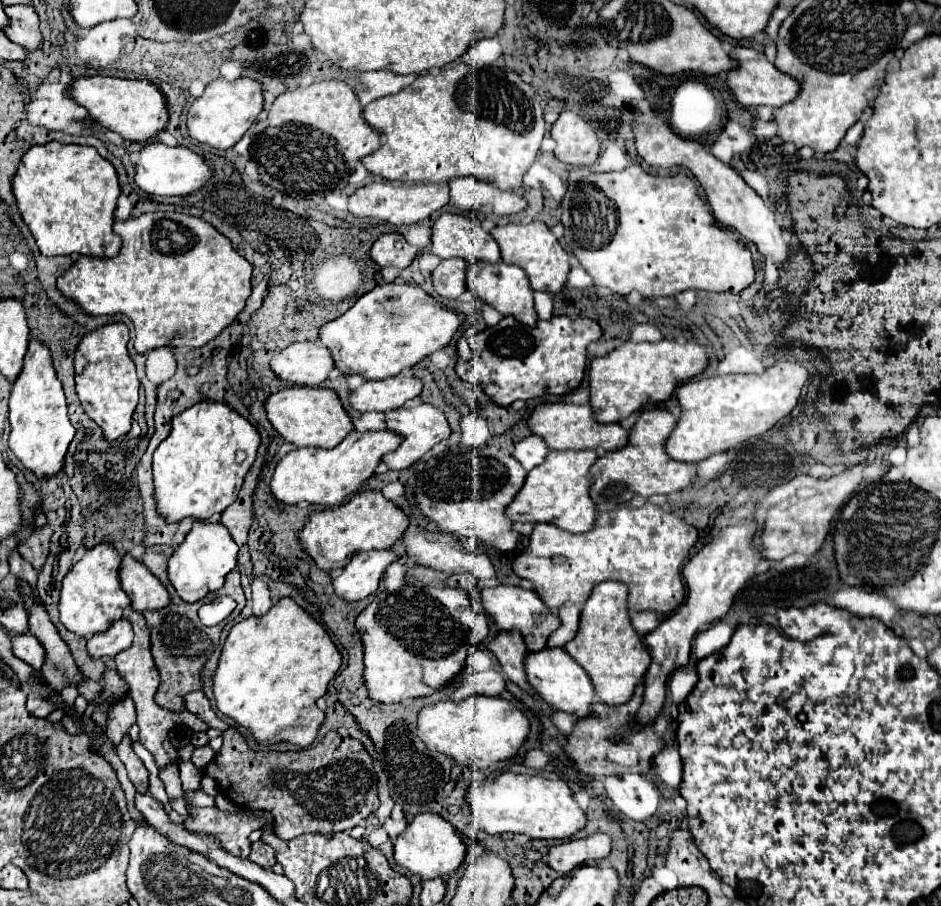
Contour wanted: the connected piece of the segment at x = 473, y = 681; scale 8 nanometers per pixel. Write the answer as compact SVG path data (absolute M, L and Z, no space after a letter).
M490 669L490 671L468 675L462 681L462 685L450 695L450 699L452 701L462 701L462 699L472 697L472 695L490 695L490 697L496 697L502 691L504 691L504 677L502 677L502 673Z

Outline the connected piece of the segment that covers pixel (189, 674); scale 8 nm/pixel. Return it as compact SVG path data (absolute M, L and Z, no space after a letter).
M154 545L154 547L146 549L144 565L168 589L170 603L164 609L144 613L144 617L146 617L146 623L148 623L150 635L152 635L152 657L154 657L154 663L158 667L158 673L160 673L160 687L158 687L154 699L160 707L164 707L168 711L180 711L180 709L184 709L184 695L190 693L190 691L202 689L200 671L202 671L208 655L216 649L218 639L220 639L220 631L222 631L224 625L204 627L202 621L198 619L198 609L208 601L208 597L204 597L196 603L184 603L178 597L178 593L172 587L172 583L168 581L168 573L166 573L166 563L168 563L172 551L174 549L170 545Z

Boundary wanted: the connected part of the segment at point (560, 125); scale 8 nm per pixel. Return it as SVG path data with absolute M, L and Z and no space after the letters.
M572 111L560 113L550 129L550 137L556 141L554 155L566 165L588 167L600 155L600 139L594 129Z

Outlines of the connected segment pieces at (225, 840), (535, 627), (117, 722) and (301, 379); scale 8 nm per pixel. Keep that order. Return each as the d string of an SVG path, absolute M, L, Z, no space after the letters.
M190 805L188 813L190 819L184 823L184 827L190 833L200 833L218 839L220 847L236 857L246 859L250 855L250 839L248 835L254 829L260 829L260 819L250 817L246 813L224 813L216 807L200 807L192 809Z
M496 585L496 587L482 589L480 595L486 613L496 621L496 625L504 631L518 629L530 651L544 649L550 633L560 627L560 619L550 613L550 609L540 601L540 597L532 589L524 589L516 585Z
M124 697L124 701L116 701L116 705L112 705L112 709L108 709L106 735L112 739L114 745L118 745L122 741L122 737L128 733L132 723L136 723L134 701L130 697Z
M292 343L270 359L270 369L294 385L316 387L334 367L330 351L322 343Z

